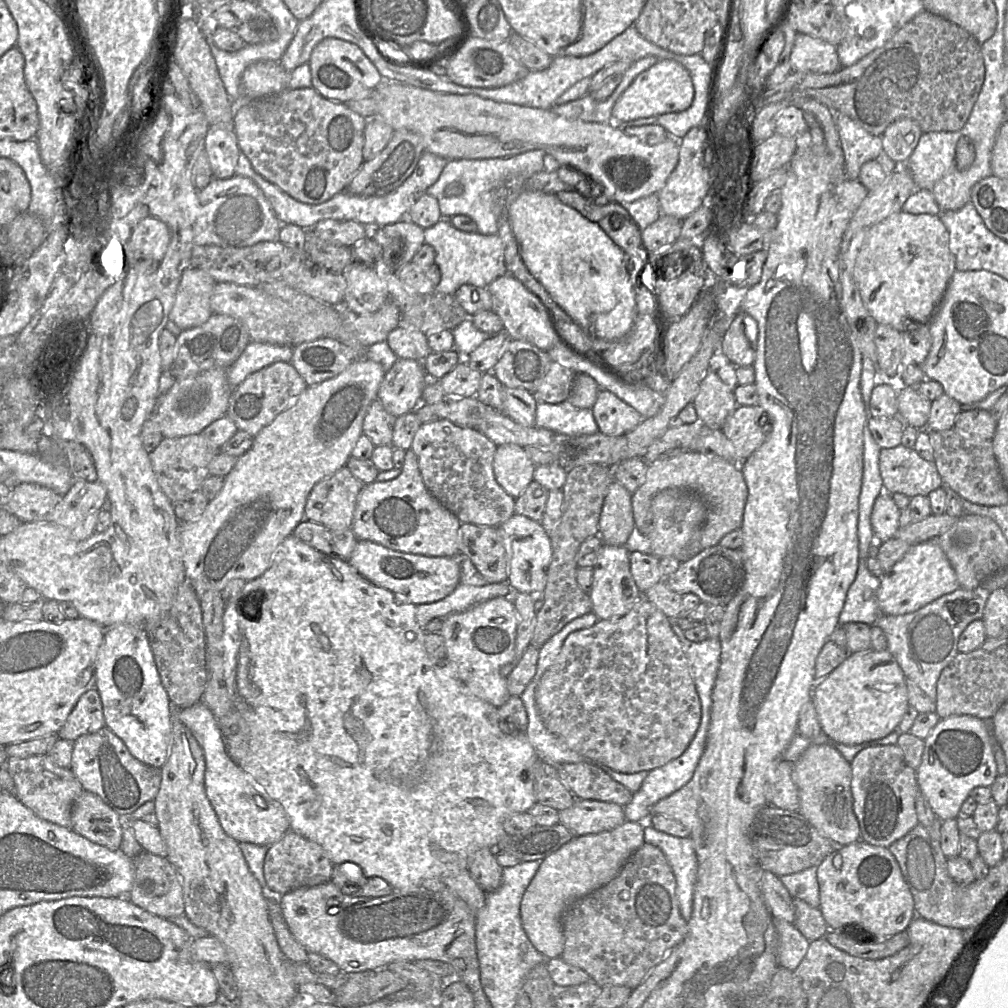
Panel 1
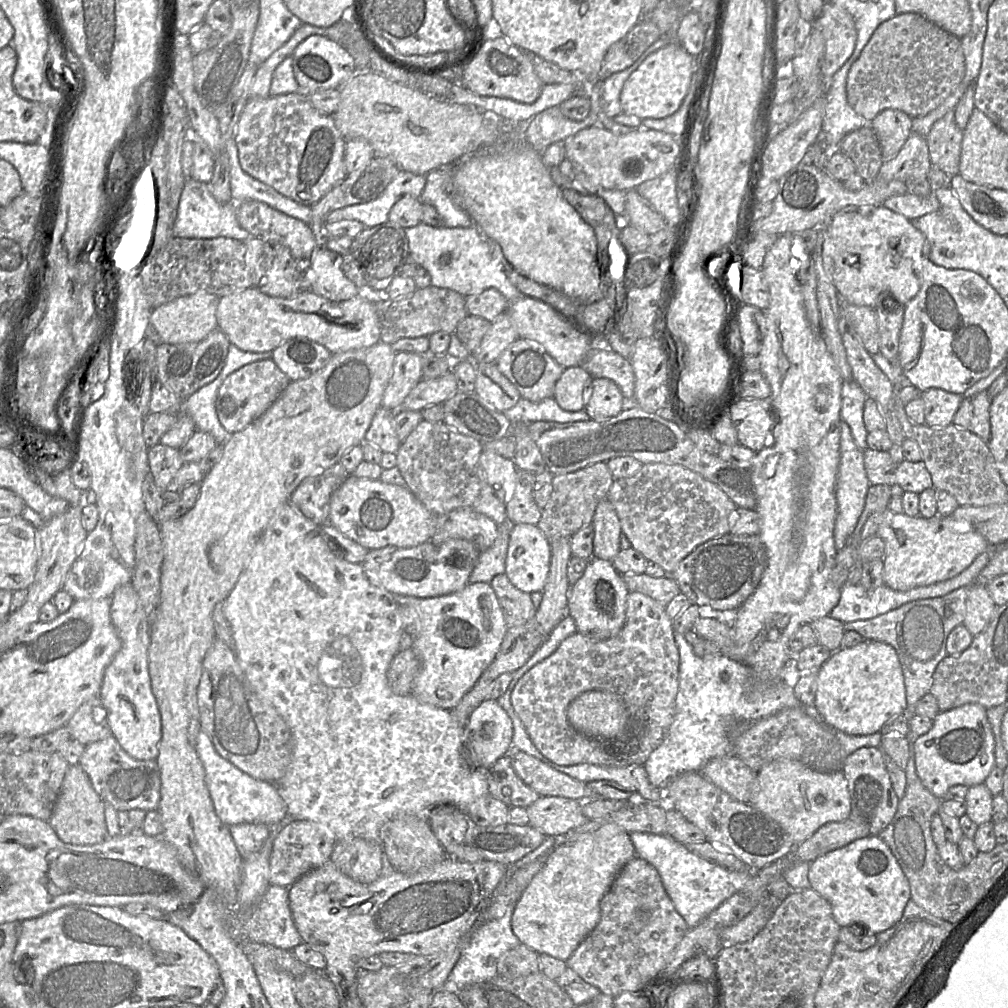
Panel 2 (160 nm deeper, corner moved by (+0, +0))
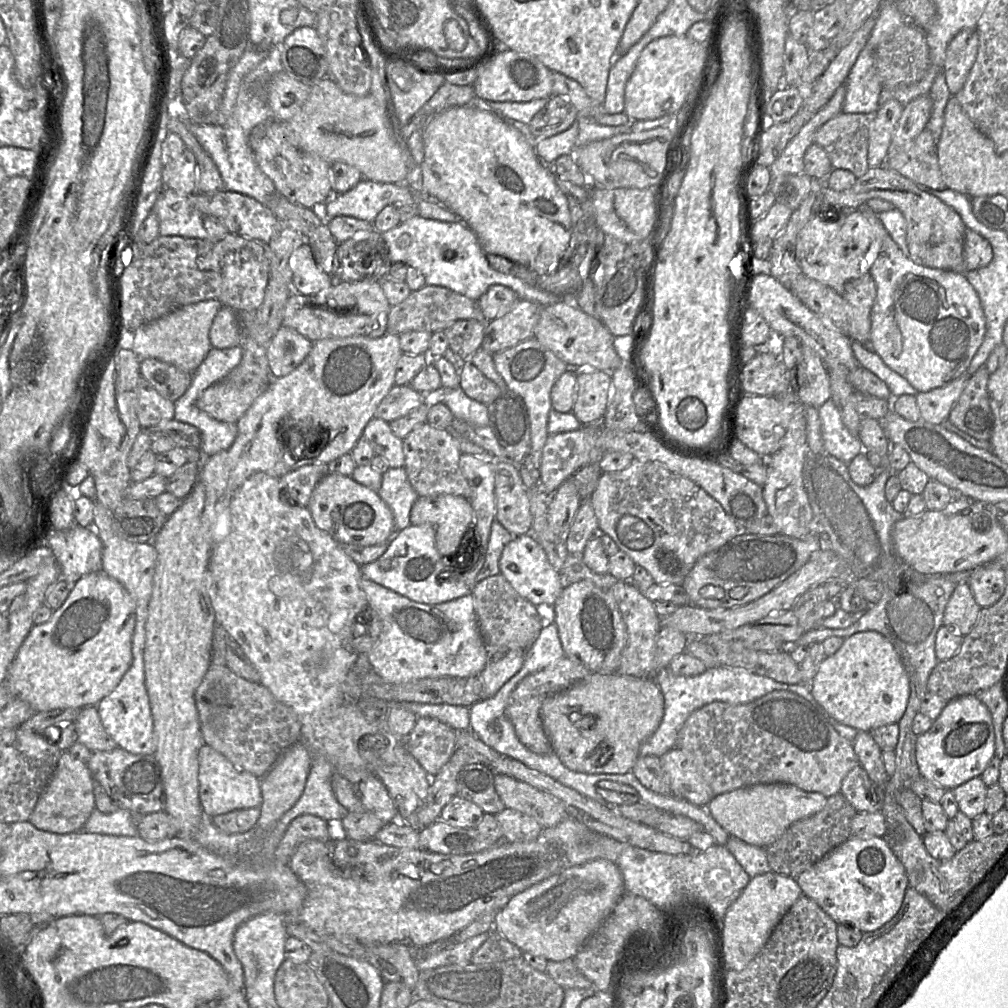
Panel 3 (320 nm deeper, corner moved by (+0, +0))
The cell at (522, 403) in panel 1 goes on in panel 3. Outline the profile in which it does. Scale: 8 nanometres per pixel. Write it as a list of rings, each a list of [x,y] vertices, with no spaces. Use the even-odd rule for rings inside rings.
[[[482,348],[465,360],[459,369],[459,386],[468,397],[485,405],[509,391],[496,370],[493,355]]]

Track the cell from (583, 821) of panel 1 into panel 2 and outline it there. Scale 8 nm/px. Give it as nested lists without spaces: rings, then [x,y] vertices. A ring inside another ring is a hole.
[[[557,796],[539,797],[527,807],[530,826],[545,836],[563,837],[588,821],[581,802]]]

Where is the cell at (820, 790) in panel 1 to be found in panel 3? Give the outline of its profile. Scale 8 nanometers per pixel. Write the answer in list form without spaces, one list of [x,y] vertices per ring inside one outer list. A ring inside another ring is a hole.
[[[784,783],[757,784],[718,795],[706,809],[730,836],[743,842],[766,848],[773,844],[794,822],[820,812],[827,798],[816,792],[806,792]]]

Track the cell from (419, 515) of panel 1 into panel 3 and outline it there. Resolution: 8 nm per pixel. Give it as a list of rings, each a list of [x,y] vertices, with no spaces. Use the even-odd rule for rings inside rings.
[[[329,473],[312,492],[307,506],[318,528],[332,536],[339,544],[372,546],[389,542],[395,534],[394,518],[388,505],[375,492],[351,476]]]

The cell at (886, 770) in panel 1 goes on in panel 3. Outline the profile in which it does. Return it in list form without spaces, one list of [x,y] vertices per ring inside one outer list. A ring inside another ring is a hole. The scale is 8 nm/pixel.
[[[859,764],[843,779],[840,793],[858,812],[881,811],[886,787],[877,786],[866,770]]]

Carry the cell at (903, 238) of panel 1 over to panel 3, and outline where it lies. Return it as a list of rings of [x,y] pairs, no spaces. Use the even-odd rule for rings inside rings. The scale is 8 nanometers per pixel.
[[[842,208],[842,210],[835,210],[835,209],[830,209],[830,210],[834,210],[834,211],[832,213],[825,213],[823,215],[813,215],[810,218],[810,220],[801,229],[801,231],[799,232],[799,234],[797,236],[795,252],[796,252],[796,259],[800,265],[800,268],[801,268],[803,274],[808,276],[809,278],[812,278],[813,280],[816,280],[824,285],[831,287],[837,293],[842,294],[844,286],[848,281],[857,279],[865,274],[869,274],[870,267],[866,260],[866,254],[874,240],[874,226],[870,223],[870,221],[866,217],[865,212],[860,209]]]

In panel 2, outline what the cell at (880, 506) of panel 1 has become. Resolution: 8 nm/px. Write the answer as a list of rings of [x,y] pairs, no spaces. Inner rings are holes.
[[[886,509],[876,533],[885,544],[884,585],[893,590],[908,591],[943,582],[962,573],[980,554],[990,550],[990,544],[982,535],[957,532],[960,529],[962,524],[951,515],[925,518]]]

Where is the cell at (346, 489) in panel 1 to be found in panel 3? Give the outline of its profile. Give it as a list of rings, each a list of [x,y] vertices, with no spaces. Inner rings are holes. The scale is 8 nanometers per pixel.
[[[328,464],[305,465],[279,478],[281,489],[286,489],[294,503],[307,507],[319,481],[329,474]]]

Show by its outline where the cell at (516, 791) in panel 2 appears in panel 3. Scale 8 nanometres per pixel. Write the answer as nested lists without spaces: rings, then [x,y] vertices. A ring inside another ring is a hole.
[[[483,763],[465,765],[457,777],[457,796],[477,804],[484,813],[495,815],[506,809],[496,792],[493,769]]]

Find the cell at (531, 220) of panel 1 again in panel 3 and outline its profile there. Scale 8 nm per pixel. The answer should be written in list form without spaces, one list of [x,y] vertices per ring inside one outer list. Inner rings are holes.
[[[475,97],[467,105],[444,110],[428,122],[423,132],[424,158],[420,164],[422,191],[426,197],[420,198],[425,198],[428,202],[436,203],[443,209],[455,214],[463,224],[475,233],[486,254],[505,257],[512,262],[528,267],[538,275],[546,275],[556,269],[570,241],[572,227],[567,198],[556,184],[553,165],[547,164],[538,154],[537,140],[530,132],[528,124],[503,116],[489,107],[488,102],[491,101]]]

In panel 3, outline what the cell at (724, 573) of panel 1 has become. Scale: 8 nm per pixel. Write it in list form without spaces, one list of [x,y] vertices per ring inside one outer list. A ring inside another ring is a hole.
[[[740,533],[720,548],[701,556],[686,575],[681,586],[686,591],[691,604],[701,608],[728,609],[743,606],[769,593],[806,564],[817,551],[820,551],[817,535],[793,538],[782,534],[755,535]]]

